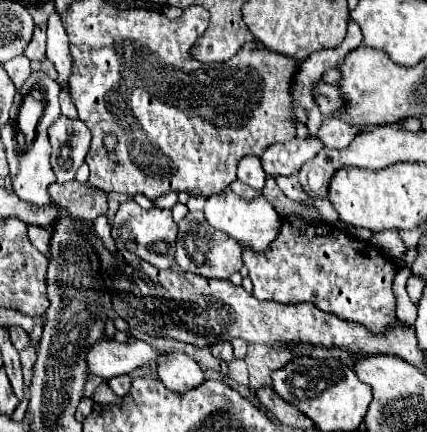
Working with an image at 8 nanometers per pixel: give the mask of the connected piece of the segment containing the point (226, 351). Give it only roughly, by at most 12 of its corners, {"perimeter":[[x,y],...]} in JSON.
{"perimeter":[[228,341],[212,345],[212,355],[230,363],[234,359]]}

